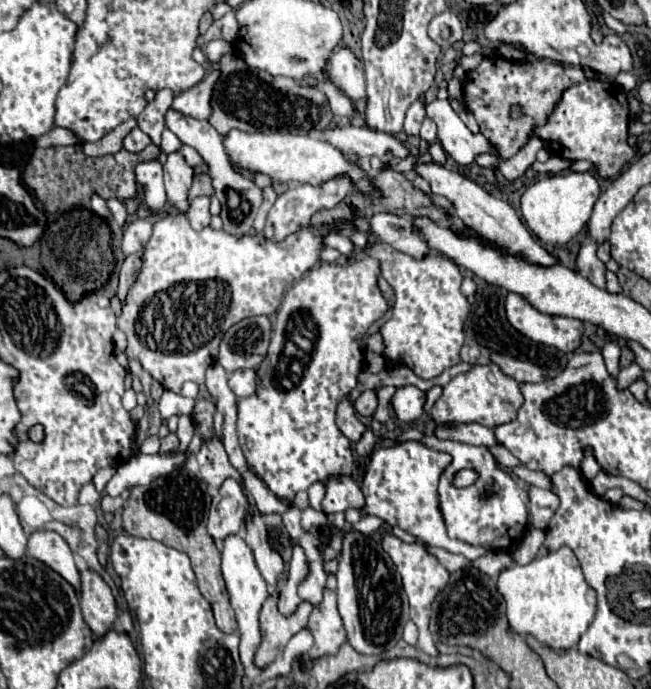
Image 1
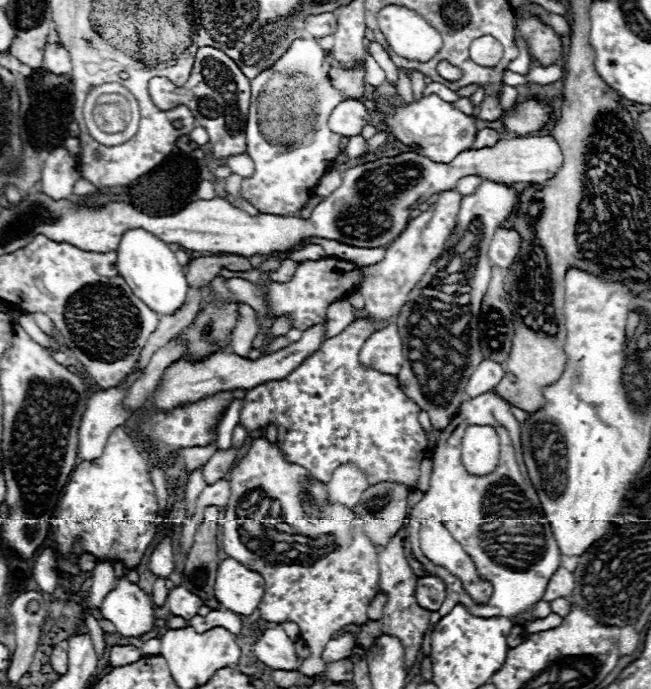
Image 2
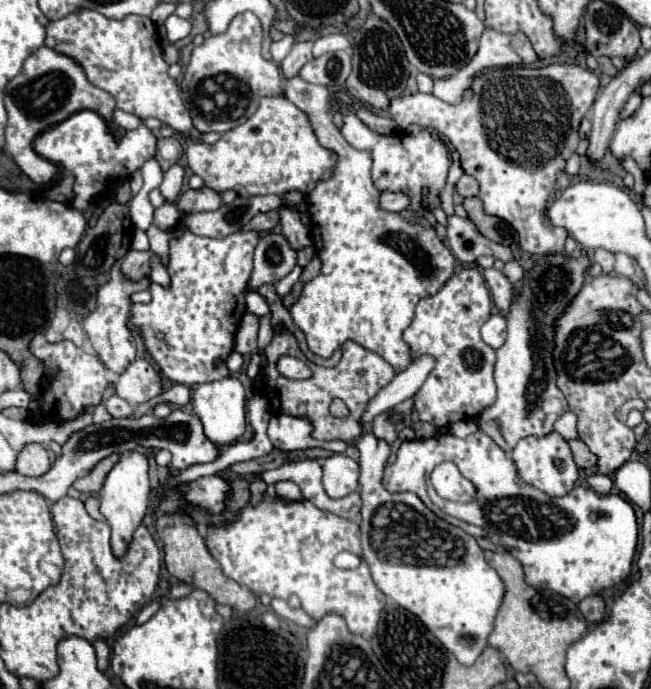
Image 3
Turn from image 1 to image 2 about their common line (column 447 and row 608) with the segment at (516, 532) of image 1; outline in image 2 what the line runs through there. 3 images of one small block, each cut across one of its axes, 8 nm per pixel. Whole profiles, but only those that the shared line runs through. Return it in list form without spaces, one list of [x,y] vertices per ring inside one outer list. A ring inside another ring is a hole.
[[[494,392],[480,394],[472,400],[462,402],[460,412],[450,420],[450,424],[444,430],[438,430],[436,446],[432,452],[432,476],[430,476],[430,488],[424,494],[422,502],[414,508],[412,514],[424,514],[424,516],[436,516],[440,522],[448,528],[452,538],[464,548],[464,552],[474,558],[476,572],[480,574],[482,580],[490,580],[494,592],[490,600],[482,606],[470,600],[466,590],[462,588],[460,580],[444,566],[434,564],[428,560],[418,544],[418,530],[412,530],[410,540],[416,558],[424,564],[428,572],[438,574],[444,584],[446,584],[446,598],[442,602],[442,608],[438,610],[440,616],[446,616],[456,604],[464,604],[472,614],[478,616],[516,616],[520,612],[526,612],[530,606],[534,606],[538,600],[542,600],[542,594],[546,590],[546,584],[554,570],[560,568],[560,548],[554,540],[554,534],[550,530],[548,520],[542,514],[542,506],[538,500],[538,494],[534,486],[528,480],[526,466],[522,462],[522,448],[520,448],[520,422],[510,414],[508,402],[496,396]],[[468,426],[496,426],[508,432],[514,454],[516,454],[516,464],[518,470],[494,470],[488,476],[476,478],[466,472],[462,460],[460,460],[460,444],[464,430]],[[496,532],[496,534],[488,534]],[[456,586],[460,590],[456,590]]]

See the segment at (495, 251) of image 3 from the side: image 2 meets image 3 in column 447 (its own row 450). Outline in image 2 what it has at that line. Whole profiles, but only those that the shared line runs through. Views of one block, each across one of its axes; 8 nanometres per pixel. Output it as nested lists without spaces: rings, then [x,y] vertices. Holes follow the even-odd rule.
[[[224,450],[224,452],[216,452],[202,468],[202,476],[204,476],[204,482],[210,486],[214,484],[216,480],[222,480],[224,474],[234,466],[236,462],[236,454],[238,450]]]

